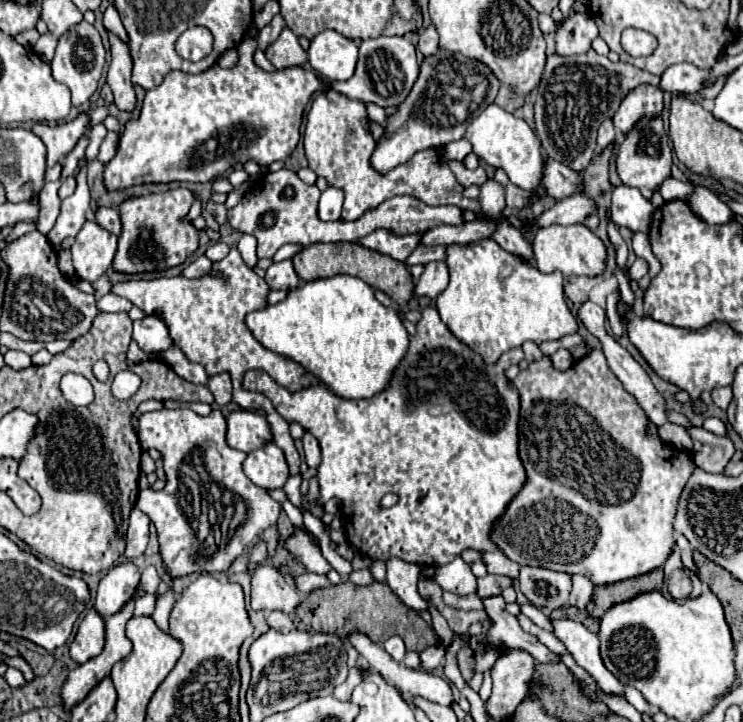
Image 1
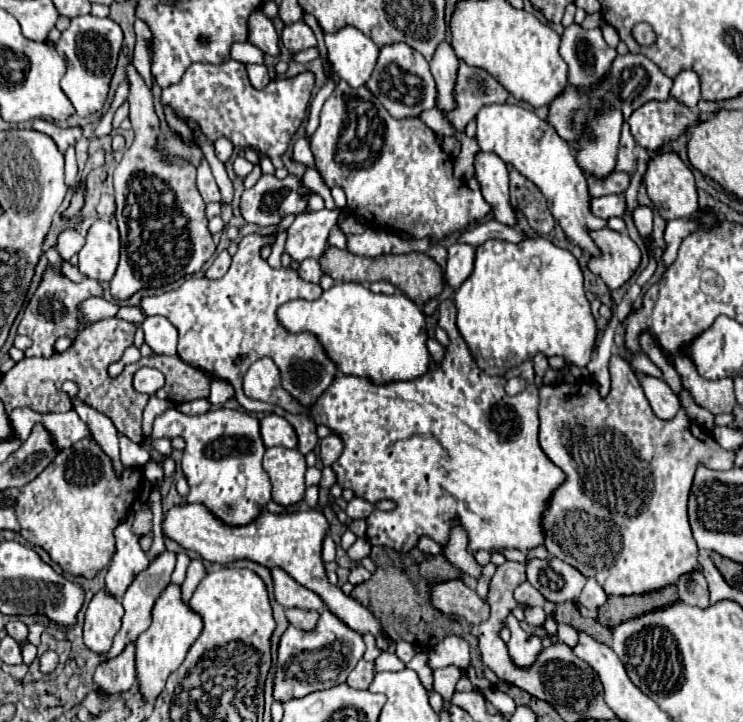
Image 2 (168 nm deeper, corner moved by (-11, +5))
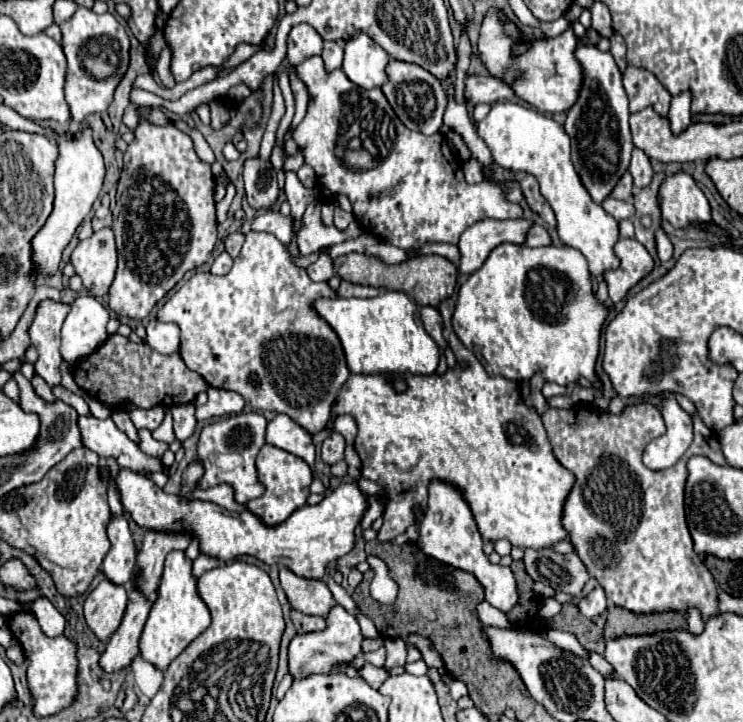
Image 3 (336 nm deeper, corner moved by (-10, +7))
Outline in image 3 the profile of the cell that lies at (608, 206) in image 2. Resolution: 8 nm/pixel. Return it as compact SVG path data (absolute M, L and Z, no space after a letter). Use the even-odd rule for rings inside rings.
M606 197L604 203L602 203L602 209L604 209L608 215L612 215L616 221L634 217L634 203L632 203L632 201L618 201L618 199Z

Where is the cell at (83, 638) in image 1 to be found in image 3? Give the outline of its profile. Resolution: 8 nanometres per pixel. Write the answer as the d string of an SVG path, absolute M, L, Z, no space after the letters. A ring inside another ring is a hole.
M100 581L98 587L84 601L84 617L94 635L106 643L110 635L120 627L122 615L128 607L128 593L124 587Z

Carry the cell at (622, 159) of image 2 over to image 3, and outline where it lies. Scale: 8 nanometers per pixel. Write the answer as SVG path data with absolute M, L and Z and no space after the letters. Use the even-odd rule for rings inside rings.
M638 147L632 149L632 159L630 159L630 167L628 167L630 175L634 177L634 185L636 187L646 187L652 179L652 165L650 165L650 159L646 157L644 151L640 151Z

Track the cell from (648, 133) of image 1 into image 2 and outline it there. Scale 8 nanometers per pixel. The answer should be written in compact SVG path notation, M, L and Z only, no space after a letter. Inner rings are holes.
M667 151L661 153L657 157L653 157L649 161L647 167L647 175L645 175L645 187L647 187L647 195L653 201L657 213L665 219L679 219L679 217L687 217L691 213L699 211L699 201L697 201L697 185L695 185L695 177L689 169L689 165L685 165L675 153Z

